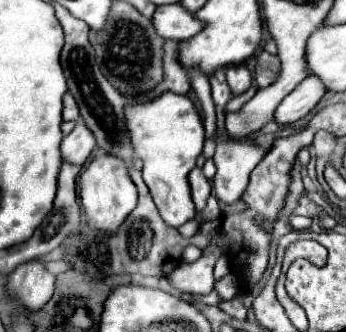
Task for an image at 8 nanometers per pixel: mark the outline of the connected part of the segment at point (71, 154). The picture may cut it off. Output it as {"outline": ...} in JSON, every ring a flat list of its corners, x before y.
{"outline":[[77,121,75,129,67,137,63,137,63,143,61,143,63,157,75,165,85,165,93,149,95,149,95,137,83,121]]}

